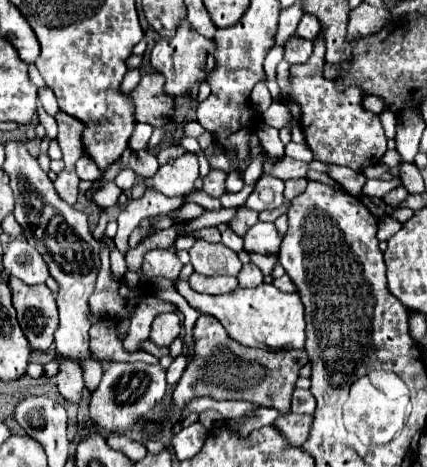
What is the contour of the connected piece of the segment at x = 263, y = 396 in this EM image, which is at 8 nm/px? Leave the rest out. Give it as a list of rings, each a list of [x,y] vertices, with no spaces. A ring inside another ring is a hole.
[[[199,315],[195,329],[195,361],[189,363],[181,383],[175,387],[171,405],[175,409],[185,409],[191,399],[213,397],[221,399],[247,399],[261,407],[275,407],[281,413],[289,411],[291,391],[299,377],[299,369],[307,363],[305,351],[269,351],[253,349],[233,341],[225,327],[213,315]]]

